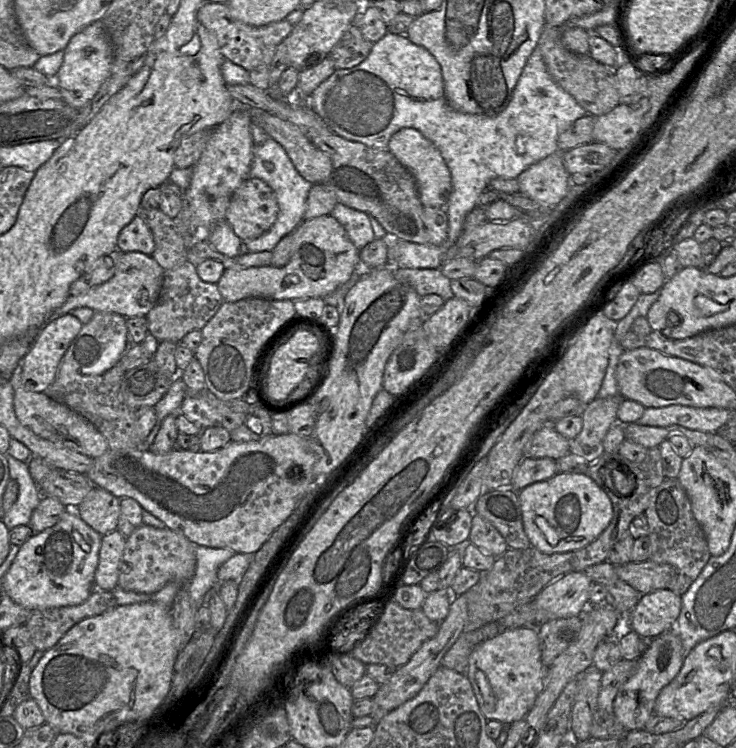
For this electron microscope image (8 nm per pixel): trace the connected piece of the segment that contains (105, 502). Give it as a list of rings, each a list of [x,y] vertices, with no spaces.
[[[95,486],[73,509],[86,524],[101,536],[117,530],[120,499],[100,487]]]

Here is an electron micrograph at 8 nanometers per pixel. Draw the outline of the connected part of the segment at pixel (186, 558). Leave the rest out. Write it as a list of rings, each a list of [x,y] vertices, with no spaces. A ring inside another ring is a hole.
[[[145,524],[127,538],[120,561],[118,587],[138,593],[154,593],[170,582],[187,583],[196,568],[195,545],[181,532]]]

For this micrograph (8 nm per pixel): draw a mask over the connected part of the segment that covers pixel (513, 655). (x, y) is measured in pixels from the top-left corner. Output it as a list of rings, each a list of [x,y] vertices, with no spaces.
[[[505,629],[475,647],[469,657],[467,677],[487,720],[511,724],[523,719],[543,687],[547,667],[542,662],[538,629]]]

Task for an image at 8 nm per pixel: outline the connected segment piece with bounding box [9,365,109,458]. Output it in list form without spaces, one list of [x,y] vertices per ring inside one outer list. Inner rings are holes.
[[[20,365],[10,376],[9,383],[14,391],[14,412],[17,419],[37,436],[90,458],[97,458],[109,449],[105,437],[80,414],[49,398],[44,392],[26,390],[22,383]]]

